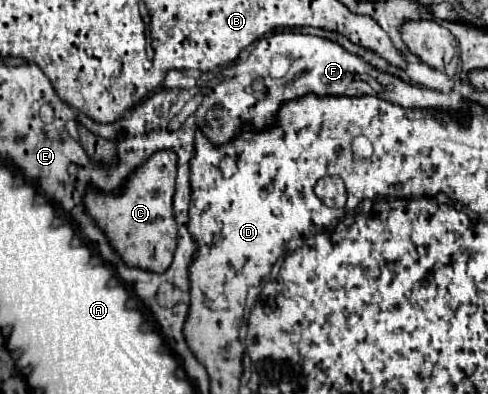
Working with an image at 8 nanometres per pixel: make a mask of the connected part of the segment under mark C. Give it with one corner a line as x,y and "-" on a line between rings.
170,149
156,151
134,175
130,175
120,195
86,195
86,213
106,231
110,245
130,267
164,273
176,251
176,223
172,217
172,195
178,157

